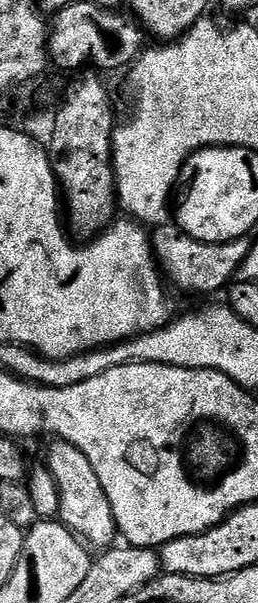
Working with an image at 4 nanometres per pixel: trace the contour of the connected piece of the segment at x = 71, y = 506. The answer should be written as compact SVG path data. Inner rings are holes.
M53 440L43 458L51 476L59 490L59 521L82 542L90 547L109 548L118 541L119 531L115 514L111 512L111 502L107 500L107 492L103 492L103 483L95 476L95 468L91 468L91 460L79 452L69 442Z

